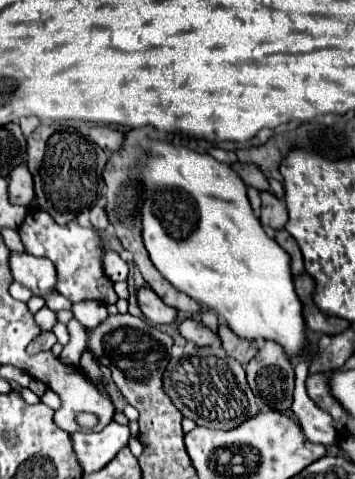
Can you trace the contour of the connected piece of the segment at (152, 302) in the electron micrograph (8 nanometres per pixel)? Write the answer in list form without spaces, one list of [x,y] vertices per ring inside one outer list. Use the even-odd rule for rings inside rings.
[[[141,288],[137,292],[139,308],[151,320],[151,324],[171,324],[177,318],[177,310],[167,306],[151,288]]]

